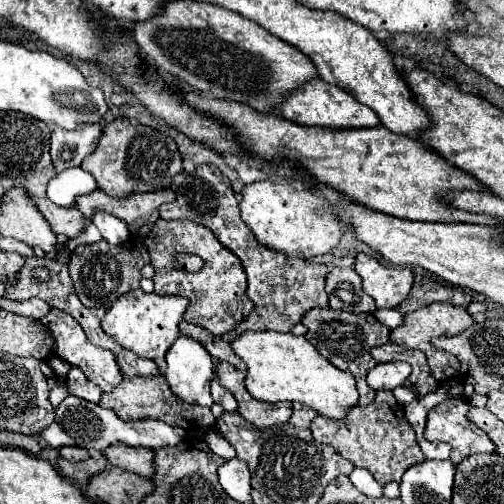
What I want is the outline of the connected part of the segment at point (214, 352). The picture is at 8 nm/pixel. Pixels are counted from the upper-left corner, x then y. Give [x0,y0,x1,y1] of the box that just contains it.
[180,322,246,372]

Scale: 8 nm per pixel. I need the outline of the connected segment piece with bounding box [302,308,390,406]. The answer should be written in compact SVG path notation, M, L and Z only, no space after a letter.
M312 308L304 314L302 324L308 328L306 340L314 344L314 348L324 356L328 362L332 362L336 368L350 372L356 378L358 386L358 404L364 406L370 404L376 396L376 392L366 384L366 372L376 366L376 360L370 356L370 350L374 346L382 346L388 342L390 328L380 324L372 314L350 314L344 310L332 310L332 308Z

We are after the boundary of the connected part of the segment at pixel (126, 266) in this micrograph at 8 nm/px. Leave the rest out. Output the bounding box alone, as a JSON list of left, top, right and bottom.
[68,238,150,308]

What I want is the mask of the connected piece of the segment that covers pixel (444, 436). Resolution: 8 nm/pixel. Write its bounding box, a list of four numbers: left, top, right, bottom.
[424,400,494,464]

